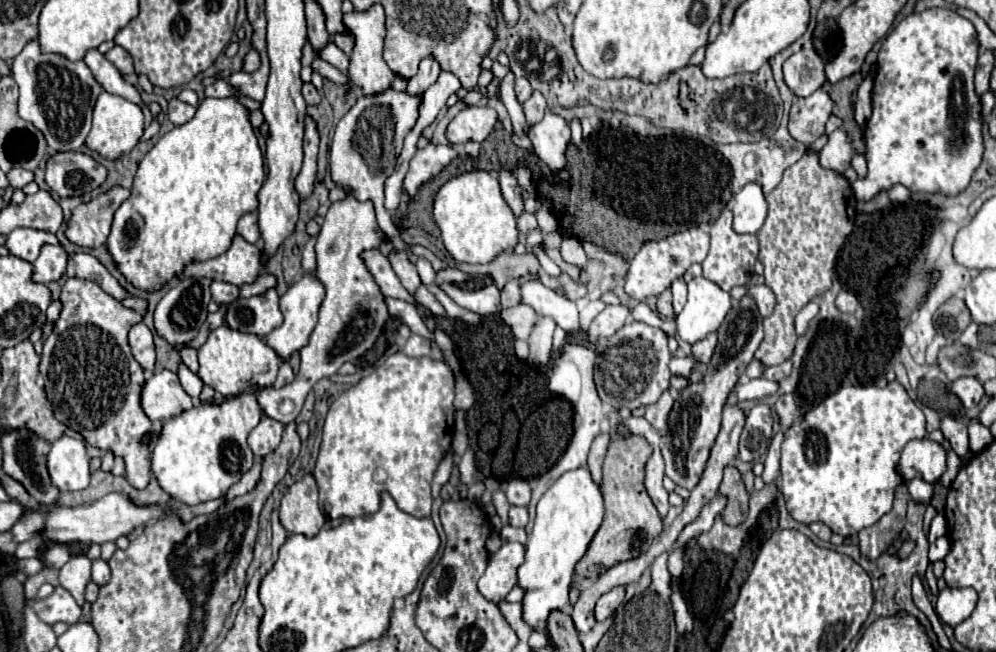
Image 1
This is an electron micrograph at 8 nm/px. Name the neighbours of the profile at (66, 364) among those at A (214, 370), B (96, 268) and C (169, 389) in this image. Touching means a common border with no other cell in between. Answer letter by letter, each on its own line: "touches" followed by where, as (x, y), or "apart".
A: apart
B: touches (107, 293)
C: touches (141, 404)

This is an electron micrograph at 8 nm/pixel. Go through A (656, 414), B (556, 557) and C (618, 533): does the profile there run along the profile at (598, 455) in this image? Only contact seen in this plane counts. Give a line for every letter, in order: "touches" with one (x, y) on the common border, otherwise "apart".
A: apart
B: touches (592, 479)
C: touches (603, 462)

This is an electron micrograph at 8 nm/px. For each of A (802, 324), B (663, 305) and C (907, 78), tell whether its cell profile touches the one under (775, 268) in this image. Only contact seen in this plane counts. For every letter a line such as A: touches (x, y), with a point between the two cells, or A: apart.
A: touches (797, 313)
B: apart
C: touches (852, 191)

